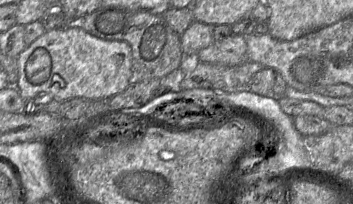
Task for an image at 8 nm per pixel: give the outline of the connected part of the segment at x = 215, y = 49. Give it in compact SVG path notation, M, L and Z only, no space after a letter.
M232 34L215 40L200 50L197 56L201 62L234 67L247 61L247 43L244 35Z

